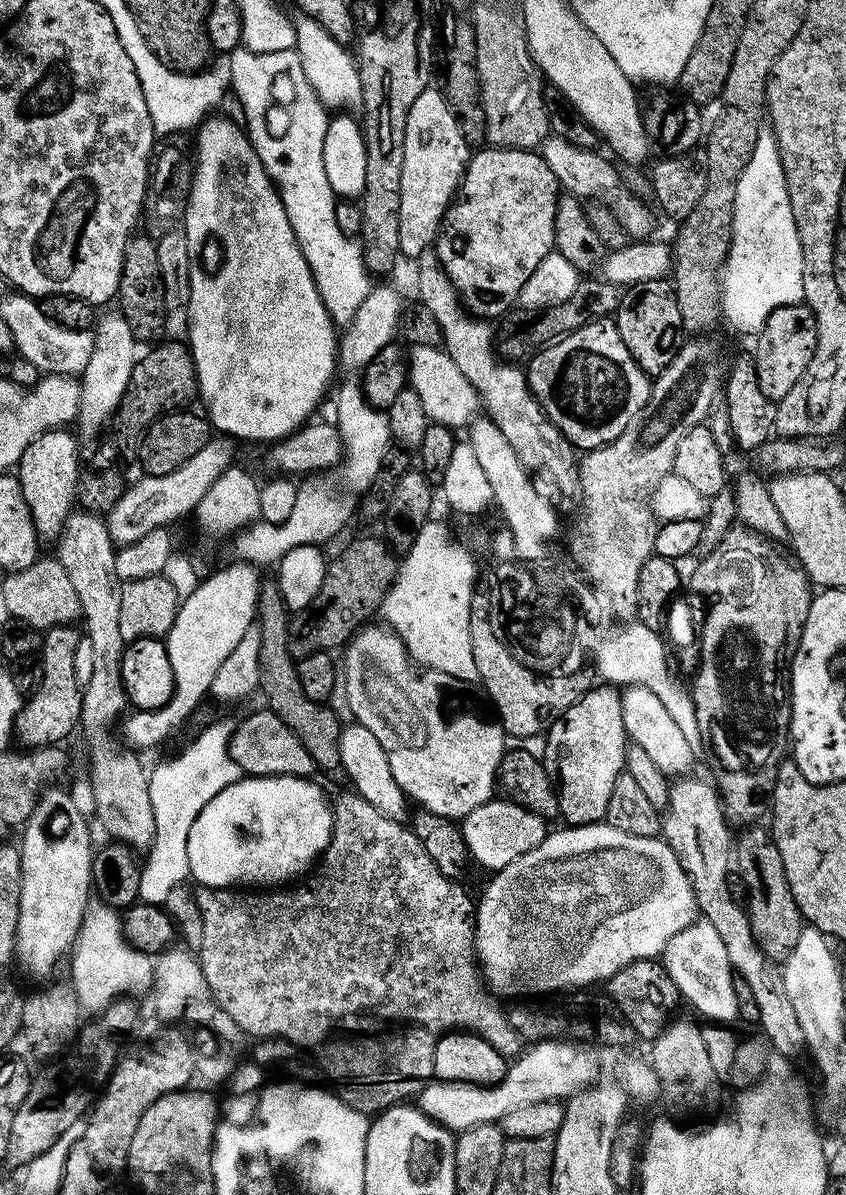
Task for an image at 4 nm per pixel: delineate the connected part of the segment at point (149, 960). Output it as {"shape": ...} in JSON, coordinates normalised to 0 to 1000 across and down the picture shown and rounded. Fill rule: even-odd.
{"shape":[[[113,751],[99,762],[89,791],[83,797],[85,816],[83,821],[96,844],[117,849],[136,837],[162,835],[182,823],[182,803],[176,797],[163,795],[147,783],[143,764]]]}

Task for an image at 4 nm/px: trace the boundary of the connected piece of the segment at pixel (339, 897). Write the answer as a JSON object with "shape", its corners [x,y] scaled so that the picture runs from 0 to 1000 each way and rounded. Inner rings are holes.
{"shape":[[[411,661],[408,666],[395,669],[392,681],[392,700],[383,709],[371,729],[355,738],[361,740],[355,740],[351,743],[331,741],[327,742],[331,743],[327,746],[298,746],[303,745],[280,745],[278,742],[236,741],[230,744],[234,762],[239,763],[239,792],[234,794],[234,803],[245,829],[248,833],[251,830],[252,835],[258,838],[258,844],[272,849],[285,863],[294,868],[332,867],[348,872],[356,879],[375,877],[383,886],[383,894],[388,896],[389,902],[400,910],[407,910],[401,911],[402,920],[418,929],[431,932],[448,932],[454,928],[496,915],[502,907],[512,903],[513,875],[518,875],[520,868],[526,867],[528,864],[560,864],[574,872],[579,872],[579,875],[584,875],[589,882],[598,885],[615,884],[615,861],[603,850],[600,854],[599,849],[586,841],[587,834],[574,826],[565,809],[560,791],[560,753],[548,747],[547,739],[530,736],[518,728],[486,692],[479,691],[474,687],[456,685],[456,681],[442,678],[442,674],[433,671],[433,668],[422,666],[420,662]]]}

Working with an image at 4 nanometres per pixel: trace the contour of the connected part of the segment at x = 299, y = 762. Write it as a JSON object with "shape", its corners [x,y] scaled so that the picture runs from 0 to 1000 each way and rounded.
{"shape":[[[314,591],[309,592],[309,596],[296,597],[285,606],[280,605],[275,608],[274,617],[270,618],[270,630],[277,634],[277,638],[281,638],[284,645],[290,650],[358,649],[364,651],[375,645],[374,638],[366,634],[362,624],[352,621],[352,614],[348,614],[348,611],[343,611],[343,608],[338,608],[338,604],[333,604],[333,601],[329,601],[329,597],[324,597]]]}

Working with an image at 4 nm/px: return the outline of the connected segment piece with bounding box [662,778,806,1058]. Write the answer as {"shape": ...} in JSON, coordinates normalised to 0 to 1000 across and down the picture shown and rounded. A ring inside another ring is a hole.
{"shape":[[[813,651],[796,652],[790,660],[790,674],[783,679],[783,702],[797,711],[806,728],[816,735],[826,766],[837,770],[853,785],[869,816],[882,818],[887,824],[896,842],[896,860],[902,869],[923,885],[936,885],[934,884],[949,881],[953,877],[948,858],[934,839],[926,809],[901,798],[896,788],[891,788],[883,762],[861,744],[861,723],[863,726],[868,720],[868,696],[856,685],[852,666],[840,655],[809,652]]]}

